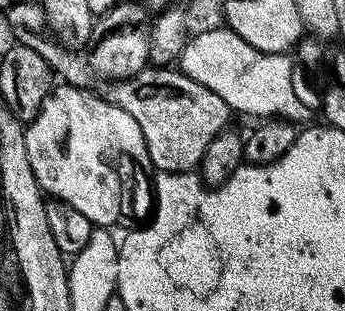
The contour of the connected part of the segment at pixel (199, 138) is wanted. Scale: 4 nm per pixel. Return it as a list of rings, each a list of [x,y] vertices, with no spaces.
[[[150,65],[134,79],[122,79],[112,87],[111,102],[123,113],[131,113],[139,129],[143,129],[149,163],[167,175],[196,172],[211,143],[230,130],[229,122],[235,119],[235,113],[219,93],[211,93],[211,89],[199,81],[191,81],[179,69]]]

